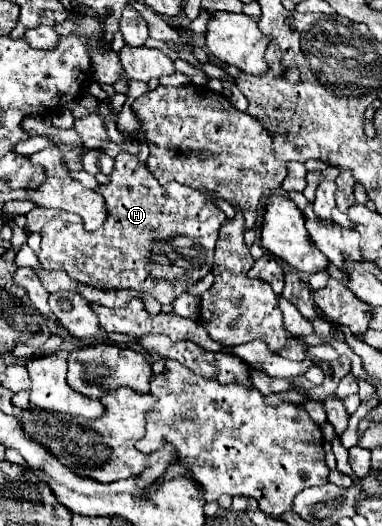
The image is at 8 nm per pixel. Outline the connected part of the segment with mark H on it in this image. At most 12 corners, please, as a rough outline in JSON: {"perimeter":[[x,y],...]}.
{"perimeter":[[119,152],[105,224],[57,214],[37,258],[171,304],[211,272],[225,220]]}

